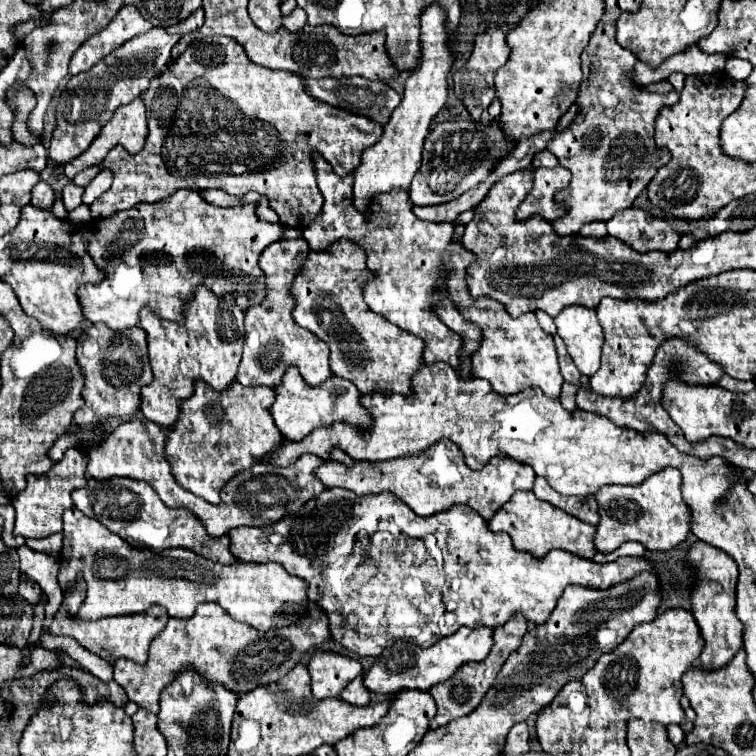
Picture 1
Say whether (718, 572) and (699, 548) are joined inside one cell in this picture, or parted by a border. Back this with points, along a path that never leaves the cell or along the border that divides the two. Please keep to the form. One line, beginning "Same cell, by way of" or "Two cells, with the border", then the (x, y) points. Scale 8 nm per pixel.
Same cell, by way of (725, 568), (710, 554)

